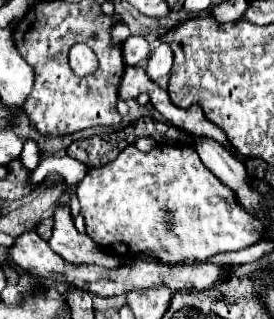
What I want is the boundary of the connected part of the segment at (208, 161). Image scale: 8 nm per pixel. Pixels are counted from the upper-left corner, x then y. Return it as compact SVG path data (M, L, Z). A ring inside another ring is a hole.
M195 138L195 150L197 150L201 162L211 172L215 172L215 176L223 184L227 184L229 188L235 190L235 194L239 196L239 202L243 202L245 208L251 208L251 204L255 204L255 192L251 192L251 188L247 188L247 180L245 180L247 170L241 160L231 156L225 146L221 146L219 142L209 140L209 138Z

